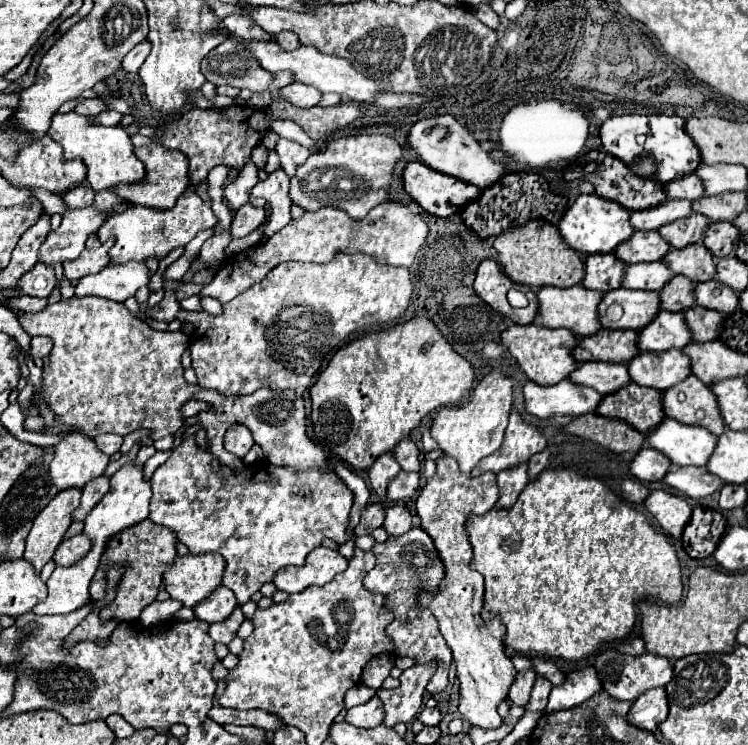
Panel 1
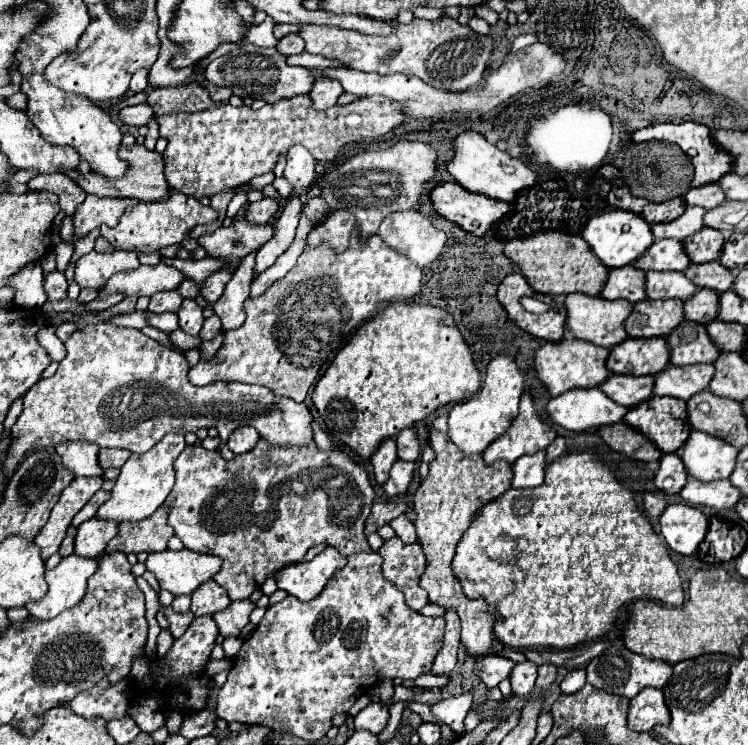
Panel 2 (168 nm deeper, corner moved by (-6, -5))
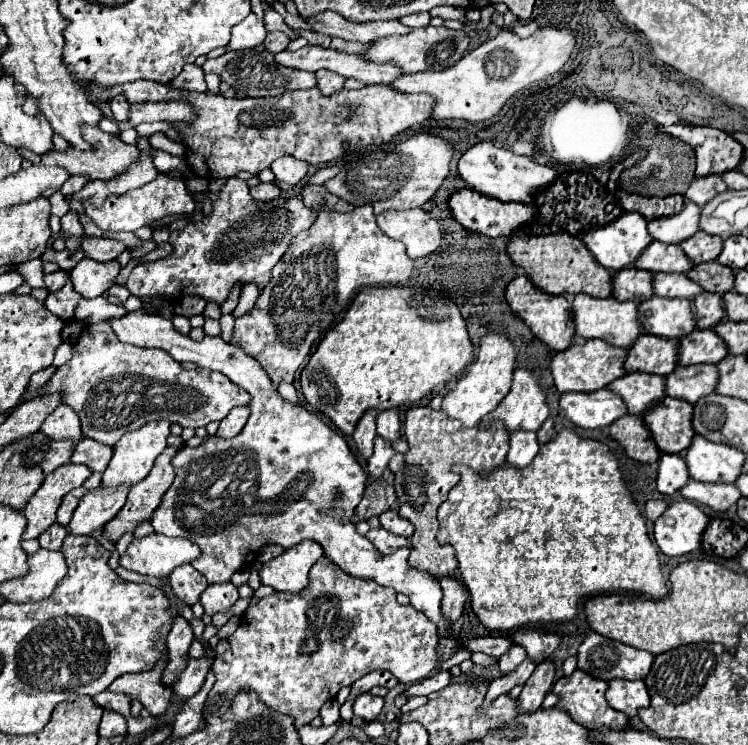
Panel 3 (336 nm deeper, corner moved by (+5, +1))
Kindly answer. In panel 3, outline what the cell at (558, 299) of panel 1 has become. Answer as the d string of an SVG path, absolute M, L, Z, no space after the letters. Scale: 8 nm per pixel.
M575 294L571 306L573 306L575 334L581 338L601 338L611 346L627 348L643 332L639 320L637 320L637 304L633 300L619 302L613 296L611 298L593 298L589 294Z

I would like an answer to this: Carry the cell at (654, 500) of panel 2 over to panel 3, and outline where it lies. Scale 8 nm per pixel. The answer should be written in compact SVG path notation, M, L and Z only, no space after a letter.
M647 500L647 504L645 504L645 516L655 522L665 508L667 508L665 500Z

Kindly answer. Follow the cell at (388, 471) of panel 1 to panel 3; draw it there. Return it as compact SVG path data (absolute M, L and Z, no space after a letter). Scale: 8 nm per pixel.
M367 410L365 416L359 420L355 432L353 432L353 440L357 444L357 450L359 450L359 454L365 460L369 460L373 456L373 442L377 438L375 420L377 420L377 412L375 410Z

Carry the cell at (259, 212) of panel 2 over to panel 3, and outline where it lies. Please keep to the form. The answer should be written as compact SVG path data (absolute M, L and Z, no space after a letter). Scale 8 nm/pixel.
M257 184L251 188L251 198L253 200L259 200L259 202L269 202L269 200L275 200L279 198L281 190L275 186L275 184Z

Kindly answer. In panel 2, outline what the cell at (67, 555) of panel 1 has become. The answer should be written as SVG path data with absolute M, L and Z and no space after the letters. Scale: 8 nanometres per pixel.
M94 516L78 526L74 554L84 558L96 558L106 548L108 540L112 540L116 534L118 534L118 522L98 520Z

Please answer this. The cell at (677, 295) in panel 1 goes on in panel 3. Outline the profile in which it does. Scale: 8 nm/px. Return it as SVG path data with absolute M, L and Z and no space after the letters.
M701 292L693 298L693 312L697 328L711 328L725 318L721 308L721 296L713 292Z

